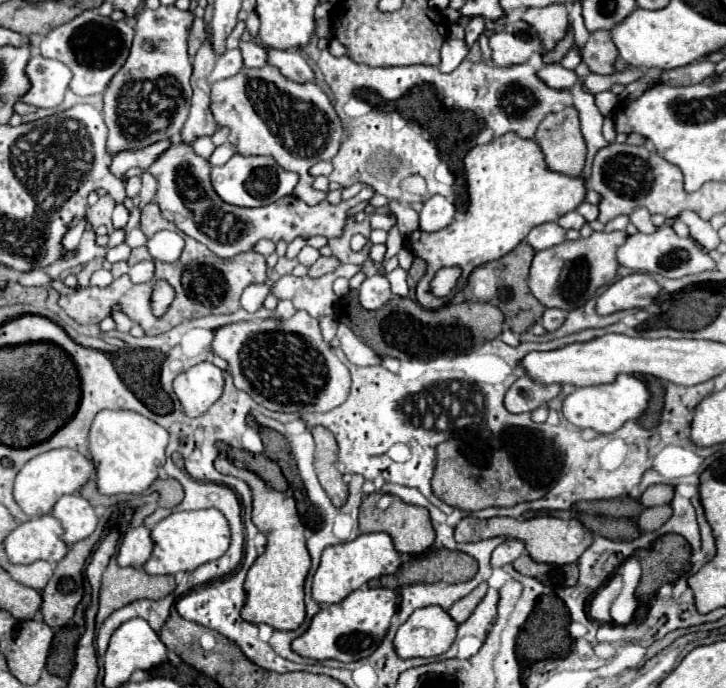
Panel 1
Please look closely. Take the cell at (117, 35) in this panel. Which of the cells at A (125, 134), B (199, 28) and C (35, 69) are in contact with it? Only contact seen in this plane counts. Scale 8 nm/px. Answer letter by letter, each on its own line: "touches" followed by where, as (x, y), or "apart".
A: touches (126, 60)
B: apart
C: touches (58, 60)

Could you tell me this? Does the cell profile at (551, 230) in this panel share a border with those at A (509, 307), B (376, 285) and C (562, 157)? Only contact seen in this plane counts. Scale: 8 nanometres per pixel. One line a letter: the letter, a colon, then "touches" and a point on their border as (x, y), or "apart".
A: touches (530, 245)
B: apart
C: apart

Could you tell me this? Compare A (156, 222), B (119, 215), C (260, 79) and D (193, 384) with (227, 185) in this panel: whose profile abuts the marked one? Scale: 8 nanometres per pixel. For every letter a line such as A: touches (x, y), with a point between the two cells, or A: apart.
A: apart
B: apart
C: touches (275, 162)
D: apart

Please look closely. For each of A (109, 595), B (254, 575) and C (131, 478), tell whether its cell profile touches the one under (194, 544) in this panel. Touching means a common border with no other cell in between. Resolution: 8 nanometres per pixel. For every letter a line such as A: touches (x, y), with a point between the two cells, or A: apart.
A: touches (158, 574)
B: apart
C: apart

